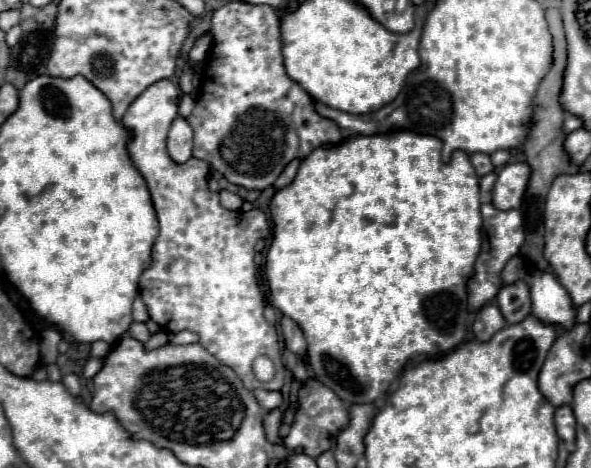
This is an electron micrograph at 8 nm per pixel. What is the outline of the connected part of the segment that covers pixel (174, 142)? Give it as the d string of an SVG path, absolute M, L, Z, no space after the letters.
M177 116L171 124L169 138L167 138L167 150L169 150L169 156L179 164L183 164L191 158L193 130L183 116Z

